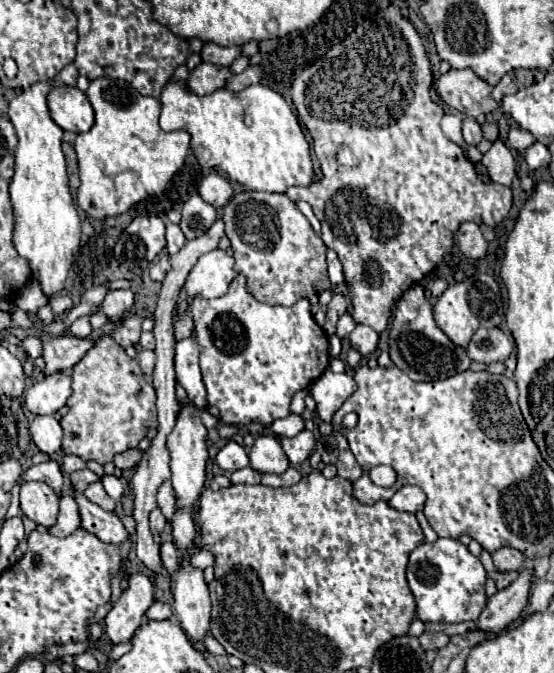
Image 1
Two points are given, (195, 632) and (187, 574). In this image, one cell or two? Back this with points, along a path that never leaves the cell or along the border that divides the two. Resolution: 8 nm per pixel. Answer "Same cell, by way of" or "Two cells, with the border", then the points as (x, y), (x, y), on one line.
Same cell, by way of (185, 610)

